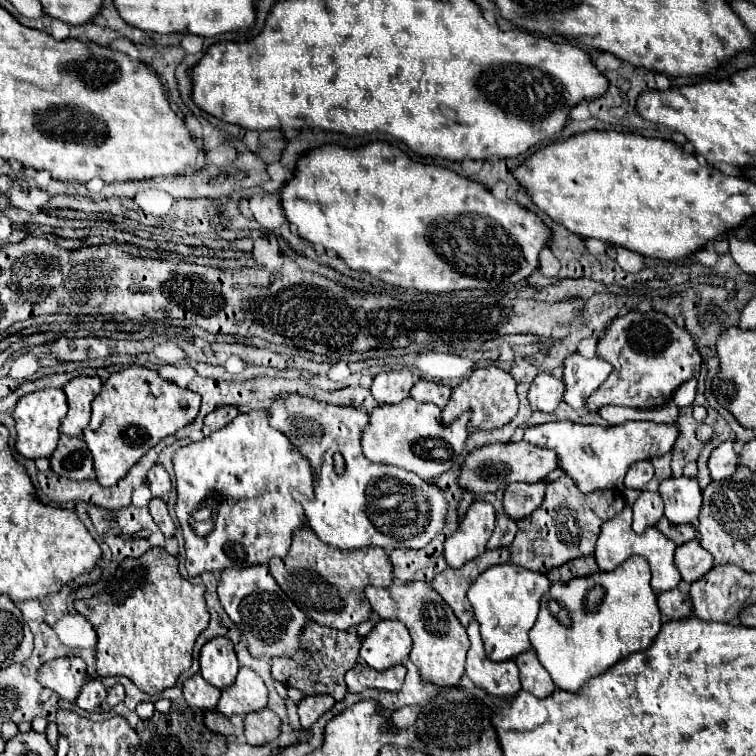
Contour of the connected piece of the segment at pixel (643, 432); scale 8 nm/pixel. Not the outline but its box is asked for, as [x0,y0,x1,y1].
[524,421,676,493]

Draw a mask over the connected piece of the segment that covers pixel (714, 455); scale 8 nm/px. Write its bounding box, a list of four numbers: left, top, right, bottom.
[708,441,738,481]

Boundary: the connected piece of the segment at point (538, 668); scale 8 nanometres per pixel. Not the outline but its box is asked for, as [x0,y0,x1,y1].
[516,649,554,697]

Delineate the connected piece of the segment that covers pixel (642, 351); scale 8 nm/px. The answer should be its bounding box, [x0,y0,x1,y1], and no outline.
[586,311,702,413]

